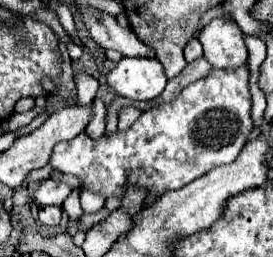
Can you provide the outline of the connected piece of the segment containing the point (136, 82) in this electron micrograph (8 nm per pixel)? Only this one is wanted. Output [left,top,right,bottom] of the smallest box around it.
[107,58,169,100]

